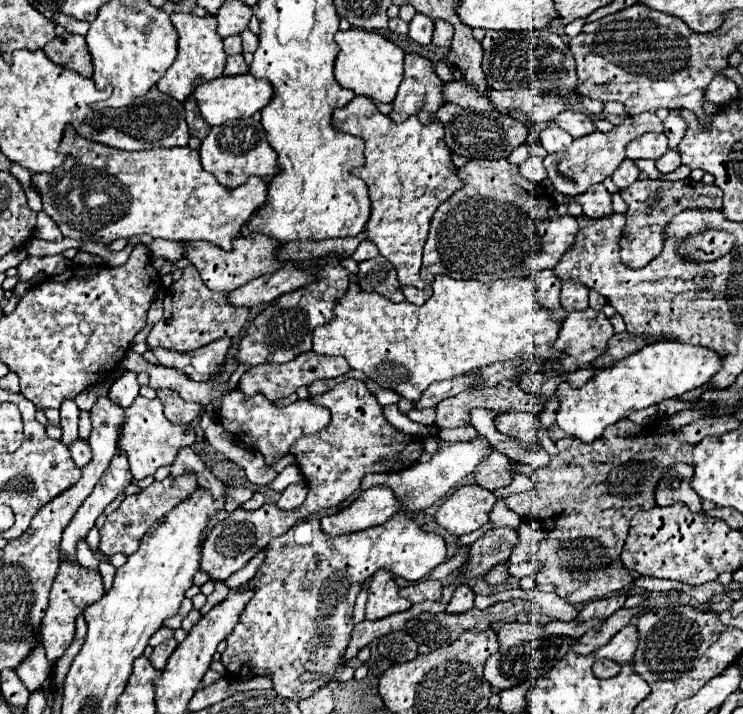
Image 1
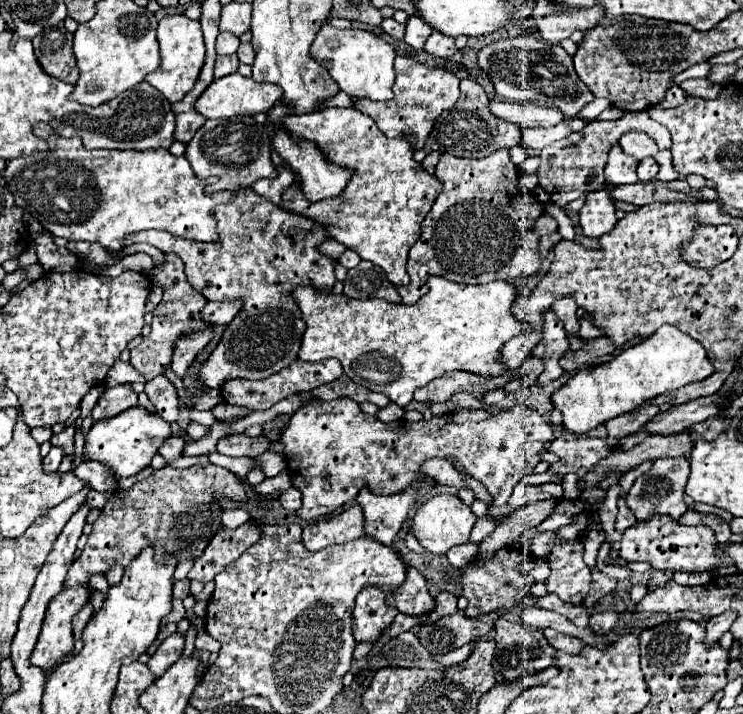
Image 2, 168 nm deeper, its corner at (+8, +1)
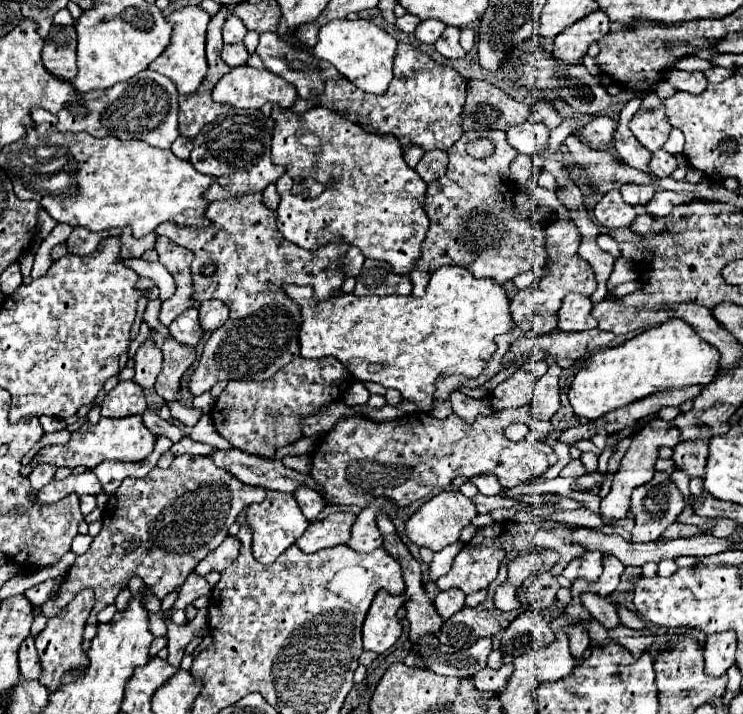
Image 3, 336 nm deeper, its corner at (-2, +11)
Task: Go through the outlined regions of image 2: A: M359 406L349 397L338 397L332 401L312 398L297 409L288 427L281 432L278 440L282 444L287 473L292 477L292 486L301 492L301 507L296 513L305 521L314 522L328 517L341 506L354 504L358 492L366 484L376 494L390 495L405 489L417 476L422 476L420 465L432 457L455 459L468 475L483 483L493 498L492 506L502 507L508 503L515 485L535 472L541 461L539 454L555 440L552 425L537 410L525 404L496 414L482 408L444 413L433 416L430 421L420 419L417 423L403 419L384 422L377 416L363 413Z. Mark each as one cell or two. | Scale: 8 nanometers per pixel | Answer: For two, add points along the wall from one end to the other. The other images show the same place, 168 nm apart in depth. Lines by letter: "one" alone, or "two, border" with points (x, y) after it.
A: one

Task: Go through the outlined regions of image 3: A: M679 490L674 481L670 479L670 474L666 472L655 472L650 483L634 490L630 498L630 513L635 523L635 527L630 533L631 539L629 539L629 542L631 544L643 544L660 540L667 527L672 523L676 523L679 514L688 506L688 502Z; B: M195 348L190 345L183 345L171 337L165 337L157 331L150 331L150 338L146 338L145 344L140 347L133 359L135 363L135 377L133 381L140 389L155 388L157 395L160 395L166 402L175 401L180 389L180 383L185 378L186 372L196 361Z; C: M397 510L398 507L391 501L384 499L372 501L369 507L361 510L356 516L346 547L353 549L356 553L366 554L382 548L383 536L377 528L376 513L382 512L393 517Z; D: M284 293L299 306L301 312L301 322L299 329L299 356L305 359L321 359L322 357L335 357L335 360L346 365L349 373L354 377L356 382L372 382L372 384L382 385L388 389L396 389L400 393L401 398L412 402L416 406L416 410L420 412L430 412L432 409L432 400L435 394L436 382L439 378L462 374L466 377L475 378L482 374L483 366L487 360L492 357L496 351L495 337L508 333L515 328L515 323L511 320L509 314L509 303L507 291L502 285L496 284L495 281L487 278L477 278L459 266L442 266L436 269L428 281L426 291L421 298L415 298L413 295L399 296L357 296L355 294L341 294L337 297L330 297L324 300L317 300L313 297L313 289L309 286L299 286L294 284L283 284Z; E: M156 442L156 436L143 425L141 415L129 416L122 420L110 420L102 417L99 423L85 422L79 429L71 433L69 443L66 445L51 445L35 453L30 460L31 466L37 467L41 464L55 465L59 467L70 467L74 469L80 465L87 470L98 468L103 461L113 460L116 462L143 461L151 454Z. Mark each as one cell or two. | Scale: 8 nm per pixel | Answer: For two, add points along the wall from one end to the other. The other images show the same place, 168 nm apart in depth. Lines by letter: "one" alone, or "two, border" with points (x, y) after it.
A: one
B: two, border (150, 337), (162, 357), (162, 365), (156, 375), (154, 386)
C: one
D: one
E: one

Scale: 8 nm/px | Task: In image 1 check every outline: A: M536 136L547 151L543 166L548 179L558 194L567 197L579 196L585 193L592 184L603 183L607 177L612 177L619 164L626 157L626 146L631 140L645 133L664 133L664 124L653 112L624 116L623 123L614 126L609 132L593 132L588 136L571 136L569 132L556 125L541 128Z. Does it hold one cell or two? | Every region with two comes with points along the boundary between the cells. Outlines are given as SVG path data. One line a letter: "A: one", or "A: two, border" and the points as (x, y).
A: two, border (574, 138), (564, 149), (548, 153)

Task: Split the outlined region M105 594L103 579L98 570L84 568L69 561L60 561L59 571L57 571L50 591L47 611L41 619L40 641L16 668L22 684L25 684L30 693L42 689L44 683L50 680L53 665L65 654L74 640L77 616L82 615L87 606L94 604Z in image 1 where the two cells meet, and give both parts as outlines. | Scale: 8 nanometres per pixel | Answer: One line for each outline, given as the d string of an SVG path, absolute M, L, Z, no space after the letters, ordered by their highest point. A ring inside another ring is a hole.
M60 561L59 571L50 591L47 611L41 619L39 629L39 640L45 647L46 658L52 666L65 654L74 640L77 616L82 615L87 606L97 602L105 594L103 579L98 570L84 568L69 561Z
M39 641L36 647L33 647L32 652L29 652L28 656L17 666L16 673L22 684L25 684L25 687L32 693L42 689L44 683L50 680L52 667L46 658L45 647Z

